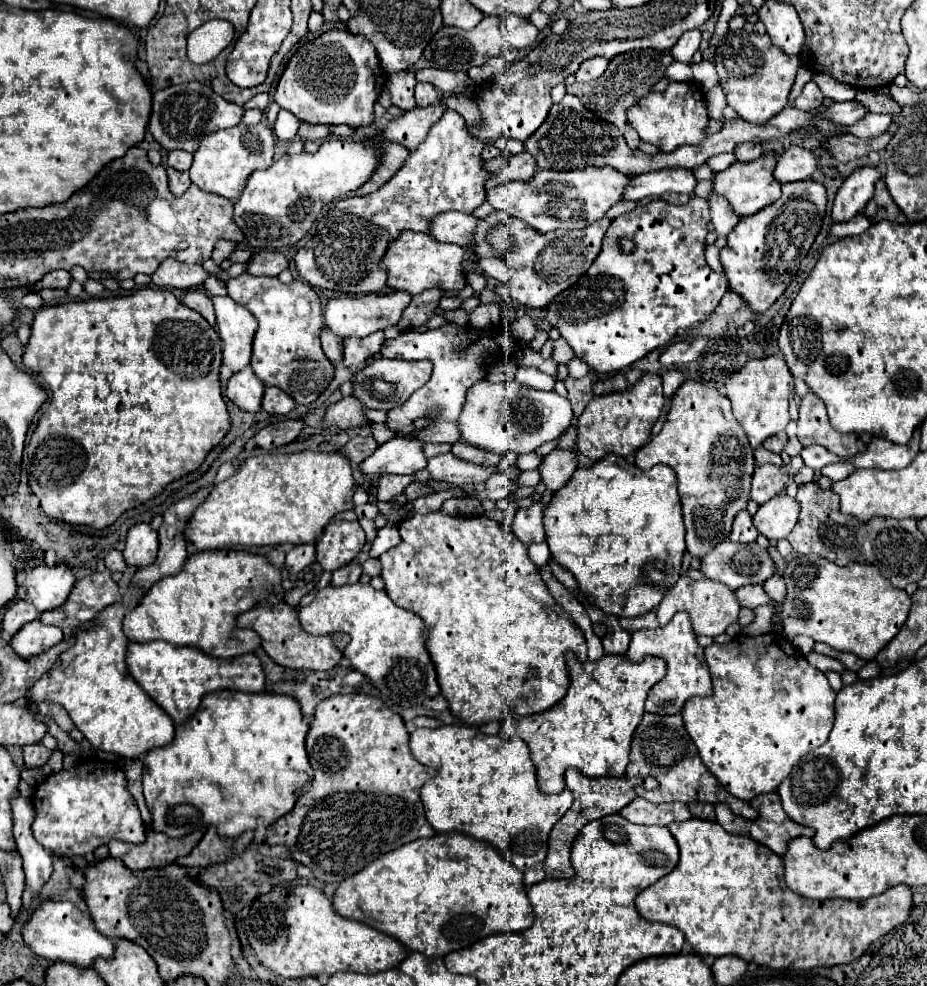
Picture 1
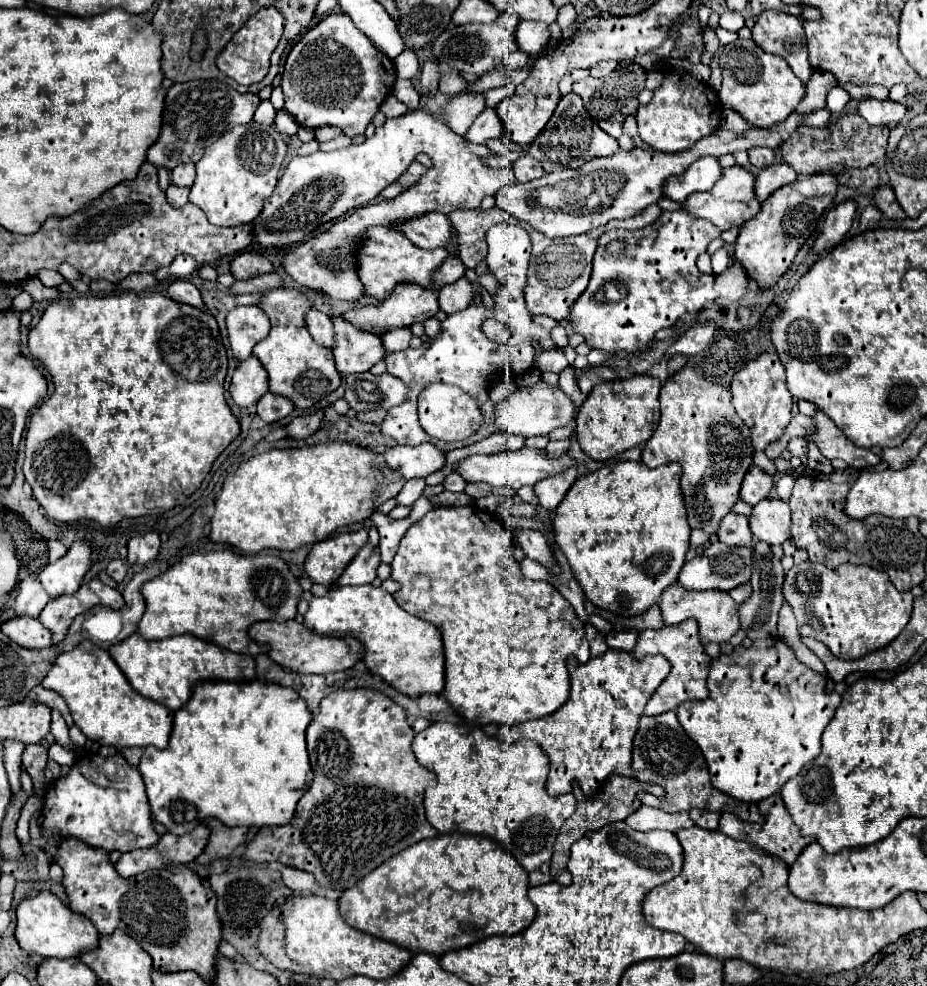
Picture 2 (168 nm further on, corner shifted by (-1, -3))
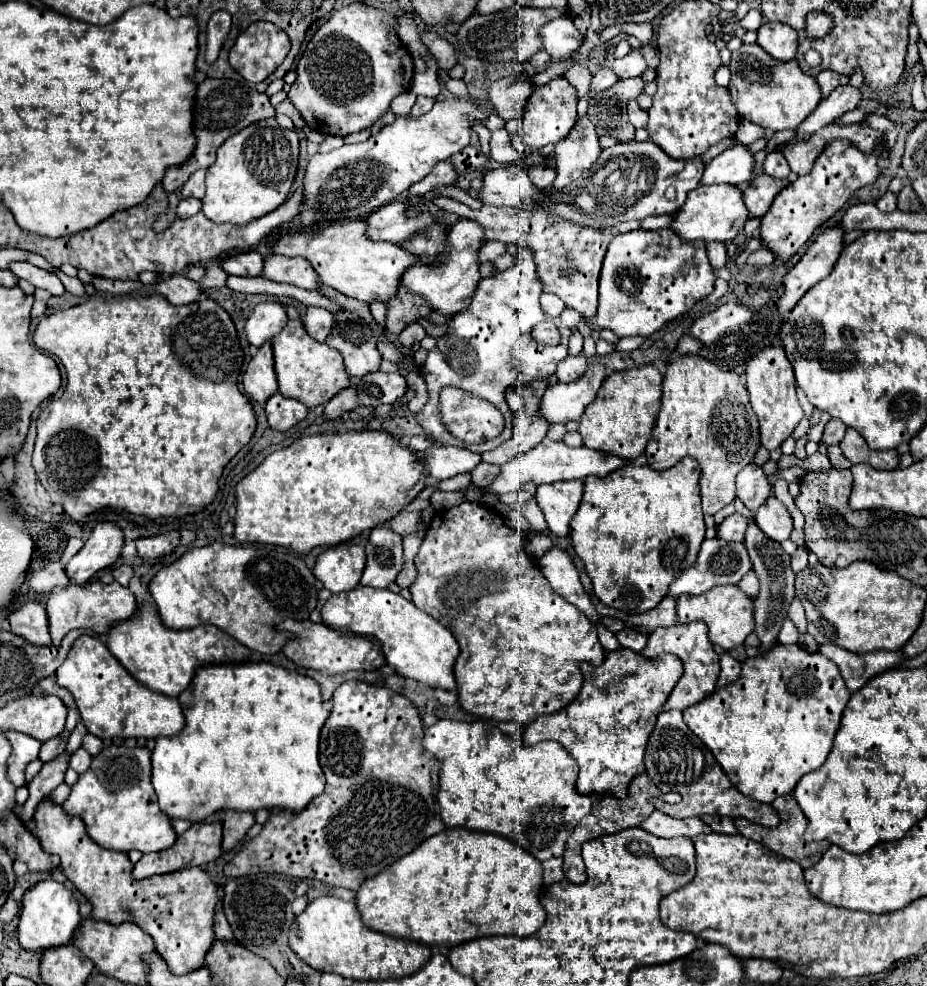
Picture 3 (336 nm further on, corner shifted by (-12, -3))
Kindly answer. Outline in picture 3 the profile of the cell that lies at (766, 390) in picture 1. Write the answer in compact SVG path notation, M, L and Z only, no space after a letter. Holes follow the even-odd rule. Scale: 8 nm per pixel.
M770 345L756 353L756 357L746 367L746 387L750 393L752 409L760 423L760 443L772 451L778 449L780 443L792 435L794 427L802 421L804 413L796 399L796 381L794 381L794 369L790 361L786 359L782 345Z

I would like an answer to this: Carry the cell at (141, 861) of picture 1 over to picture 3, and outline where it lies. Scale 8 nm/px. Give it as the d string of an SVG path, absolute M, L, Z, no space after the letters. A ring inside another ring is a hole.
M194 823L186 833L182 833L176 843L166 849L166 851L158 851L158 853L146 853L142 855L142 859L134 865L132 875L136 879L146 879L152 875L164 875L164 873L172 873L172 871L180 871L186 867L194 867L194 865L206 865L210 861L216 861L222 855L222 825L220 823Z

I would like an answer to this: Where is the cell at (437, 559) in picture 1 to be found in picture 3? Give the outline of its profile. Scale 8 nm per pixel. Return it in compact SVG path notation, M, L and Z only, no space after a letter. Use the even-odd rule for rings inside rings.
M466 501L458 507L452 507L444 513L440 513L440 515L436 515L430 523L426 539L424 539L416 559L414 559L414 565L418 569L418 577L416 577L416 583L410 587L410 593L412 593L414 605L420 611L432 615L444 627L450 627L456 641L460 643L460 655L458 655L456 665L454 665L454 675L456 675L456 683L458 683L458 701L460 701L462 709L472 713L472 715L478 715L478 717L488 717L488 719L495 719L496 721L516 721L520 725L528 725L540 715L554 713L554 711L560 711L562 707L566 707L578 695L578 691L582 687L582 681L584 681L578 663L587 661L594 666L601 665L606 653L604 653L604 647L598 641L596 625L590 619L586 619L586 615L582 611L578 611L570 603L564 603L564 599L560 599L560 595L556 595L552 591L552 587L548 587L548 581L544 579L542 571L534 565L532 558L526 555L522 544L524 542L523 539L520 539L520 533L516 529L508 527L504 523L504 519L494 509L478 505L478 503L470 503L470 501Z

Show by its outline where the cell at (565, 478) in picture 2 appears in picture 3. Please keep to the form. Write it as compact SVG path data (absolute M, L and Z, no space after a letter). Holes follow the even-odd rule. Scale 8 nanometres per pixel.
M556 481L542 483L536 491L536 503L540 505L550 533L556 537L570 535L570 519L578 511L582 499L582 481Z

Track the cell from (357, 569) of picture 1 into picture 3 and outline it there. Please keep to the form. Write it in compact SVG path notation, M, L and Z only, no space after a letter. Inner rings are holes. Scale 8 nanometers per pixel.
M386 527L372 529L366 543L366 569L360 583L374 589L386 589L396 581L402 567L402 535Z

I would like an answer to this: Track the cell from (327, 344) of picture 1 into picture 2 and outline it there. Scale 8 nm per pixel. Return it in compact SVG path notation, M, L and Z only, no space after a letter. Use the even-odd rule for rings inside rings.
M311 309L307 313L307 327L309 327L311 337L319 345L323 345L327 349L333 349L333 345L335 345L335 331L333 331L333 321L331 321L329 315L325 315L325 313L317 311L317 309Z

